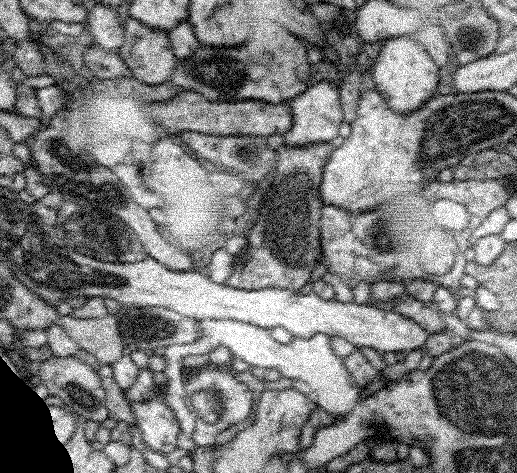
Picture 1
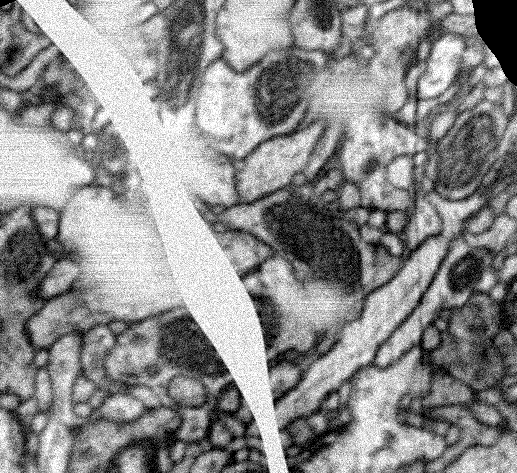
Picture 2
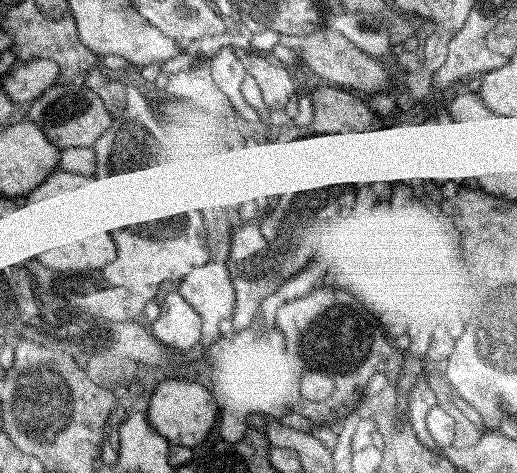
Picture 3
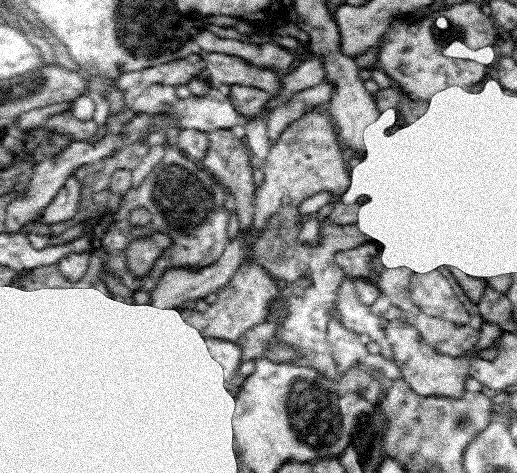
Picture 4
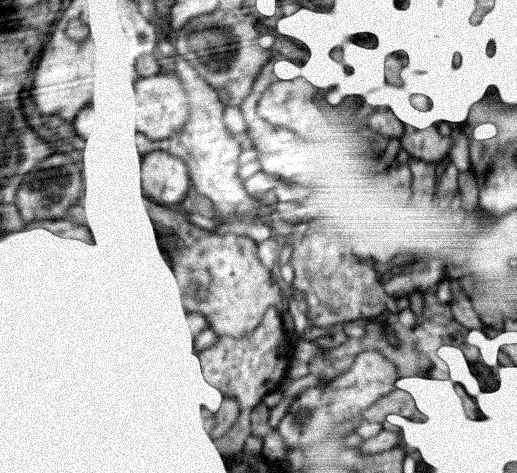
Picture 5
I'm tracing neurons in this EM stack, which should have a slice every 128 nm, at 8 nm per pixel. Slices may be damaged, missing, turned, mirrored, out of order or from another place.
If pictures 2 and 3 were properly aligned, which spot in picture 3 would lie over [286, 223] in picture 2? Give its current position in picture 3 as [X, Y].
[247, 263]

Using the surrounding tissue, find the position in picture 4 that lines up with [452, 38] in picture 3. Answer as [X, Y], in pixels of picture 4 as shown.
[373, 35]

